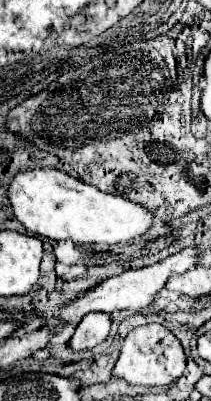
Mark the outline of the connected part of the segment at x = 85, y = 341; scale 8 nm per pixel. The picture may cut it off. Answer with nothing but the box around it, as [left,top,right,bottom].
[68,313,110,351]

